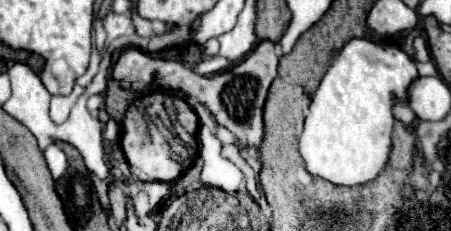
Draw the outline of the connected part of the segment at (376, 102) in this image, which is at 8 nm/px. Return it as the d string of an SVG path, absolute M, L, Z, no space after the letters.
M353 38L347 42L313 94L305 118L299 152L307 172L343 186L375 180L385 168L391 150L395 120L391 114L391 100L403 98L417 76L413 58L397 46L375 44L367 38Z

